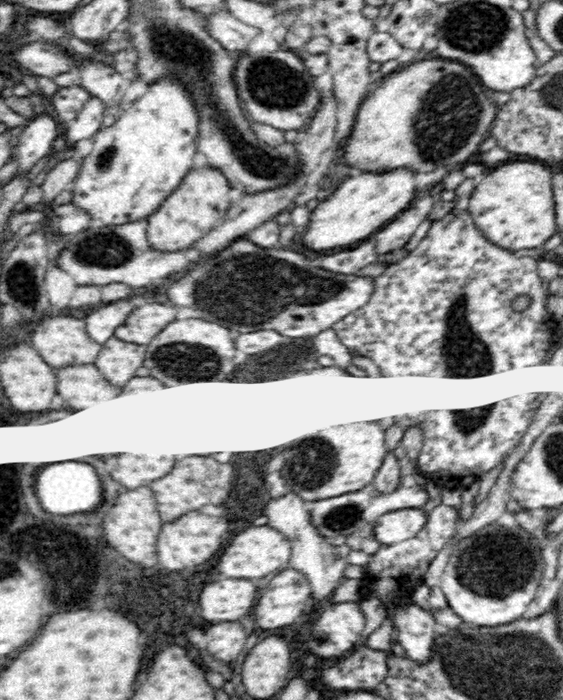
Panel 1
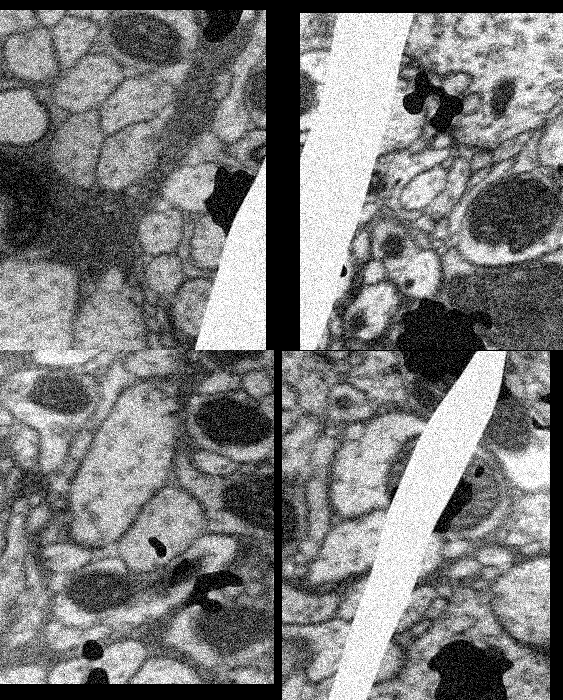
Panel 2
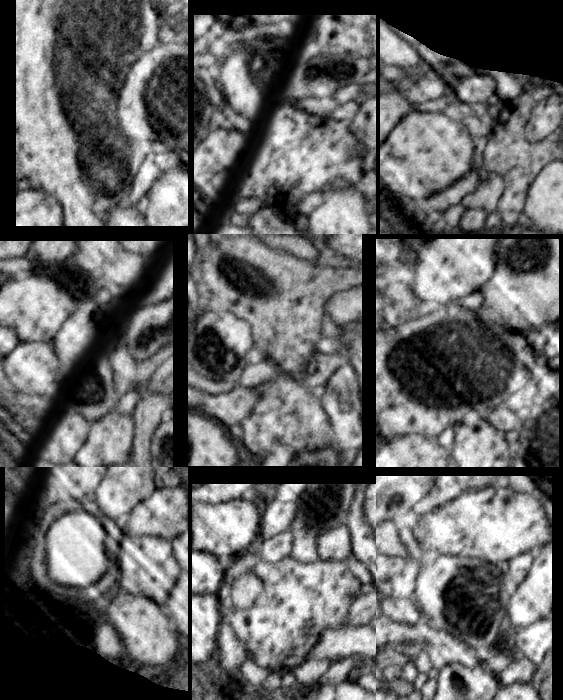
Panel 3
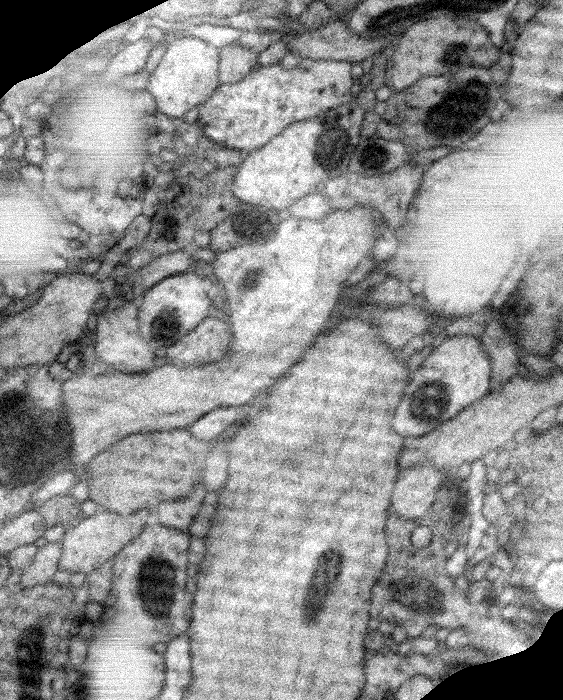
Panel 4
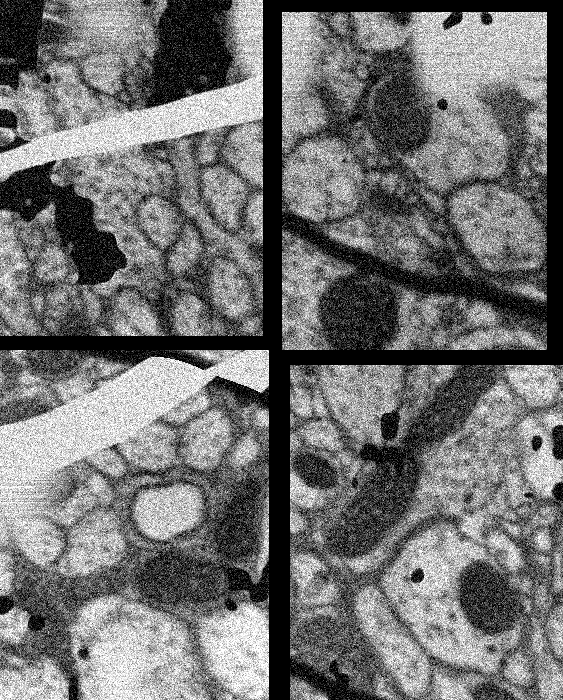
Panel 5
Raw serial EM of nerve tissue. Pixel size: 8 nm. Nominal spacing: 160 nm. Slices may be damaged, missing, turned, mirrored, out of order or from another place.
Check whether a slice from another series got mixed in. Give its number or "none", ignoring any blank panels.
4

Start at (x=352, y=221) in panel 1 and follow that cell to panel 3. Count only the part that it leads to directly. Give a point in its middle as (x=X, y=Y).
(x=458, y=261)

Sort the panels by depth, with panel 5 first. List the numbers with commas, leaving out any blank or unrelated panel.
5, 1, 2, 3

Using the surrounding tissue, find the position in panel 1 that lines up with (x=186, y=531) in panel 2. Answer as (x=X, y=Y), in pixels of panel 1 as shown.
(x=215, y=199)

